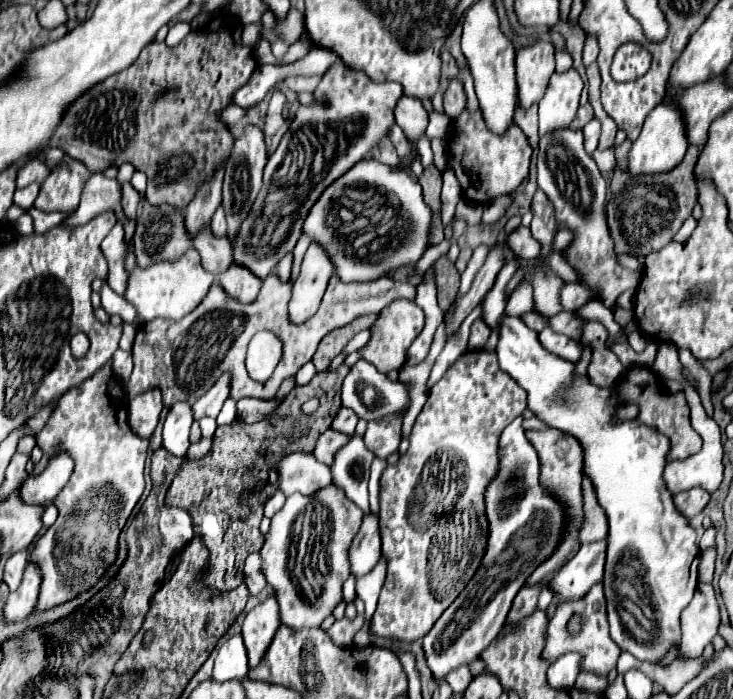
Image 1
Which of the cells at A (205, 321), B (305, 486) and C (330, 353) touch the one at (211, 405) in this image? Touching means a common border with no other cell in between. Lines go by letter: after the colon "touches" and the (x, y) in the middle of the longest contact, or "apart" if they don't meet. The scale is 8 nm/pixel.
A: touches (215, 382)
B: apart
C: apart

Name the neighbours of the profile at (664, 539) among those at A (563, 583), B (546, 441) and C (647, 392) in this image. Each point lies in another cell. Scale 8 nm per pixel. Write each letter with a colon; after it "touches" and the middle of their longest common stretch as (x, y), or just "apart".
A: touches (605, 561)
B: touches (577, 441)
C: touches (660, 432)

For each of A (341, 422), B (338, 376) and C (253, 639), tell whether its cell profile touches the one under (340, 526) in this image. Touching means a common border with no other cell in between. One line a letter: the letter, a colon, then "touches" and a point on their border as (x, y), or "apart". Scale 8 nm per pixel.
A: apart
B: touches (262, 543)
C: touches (278, 609)

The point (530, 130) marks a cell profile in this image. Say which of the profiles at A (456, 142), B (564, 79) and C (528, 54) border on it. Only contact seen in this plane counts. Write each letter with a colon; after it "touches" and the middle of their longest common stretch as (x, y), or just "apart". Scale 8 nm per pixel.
A: touches (524, 136)
B: touches (538, 118)
C: touches (523, 106)

